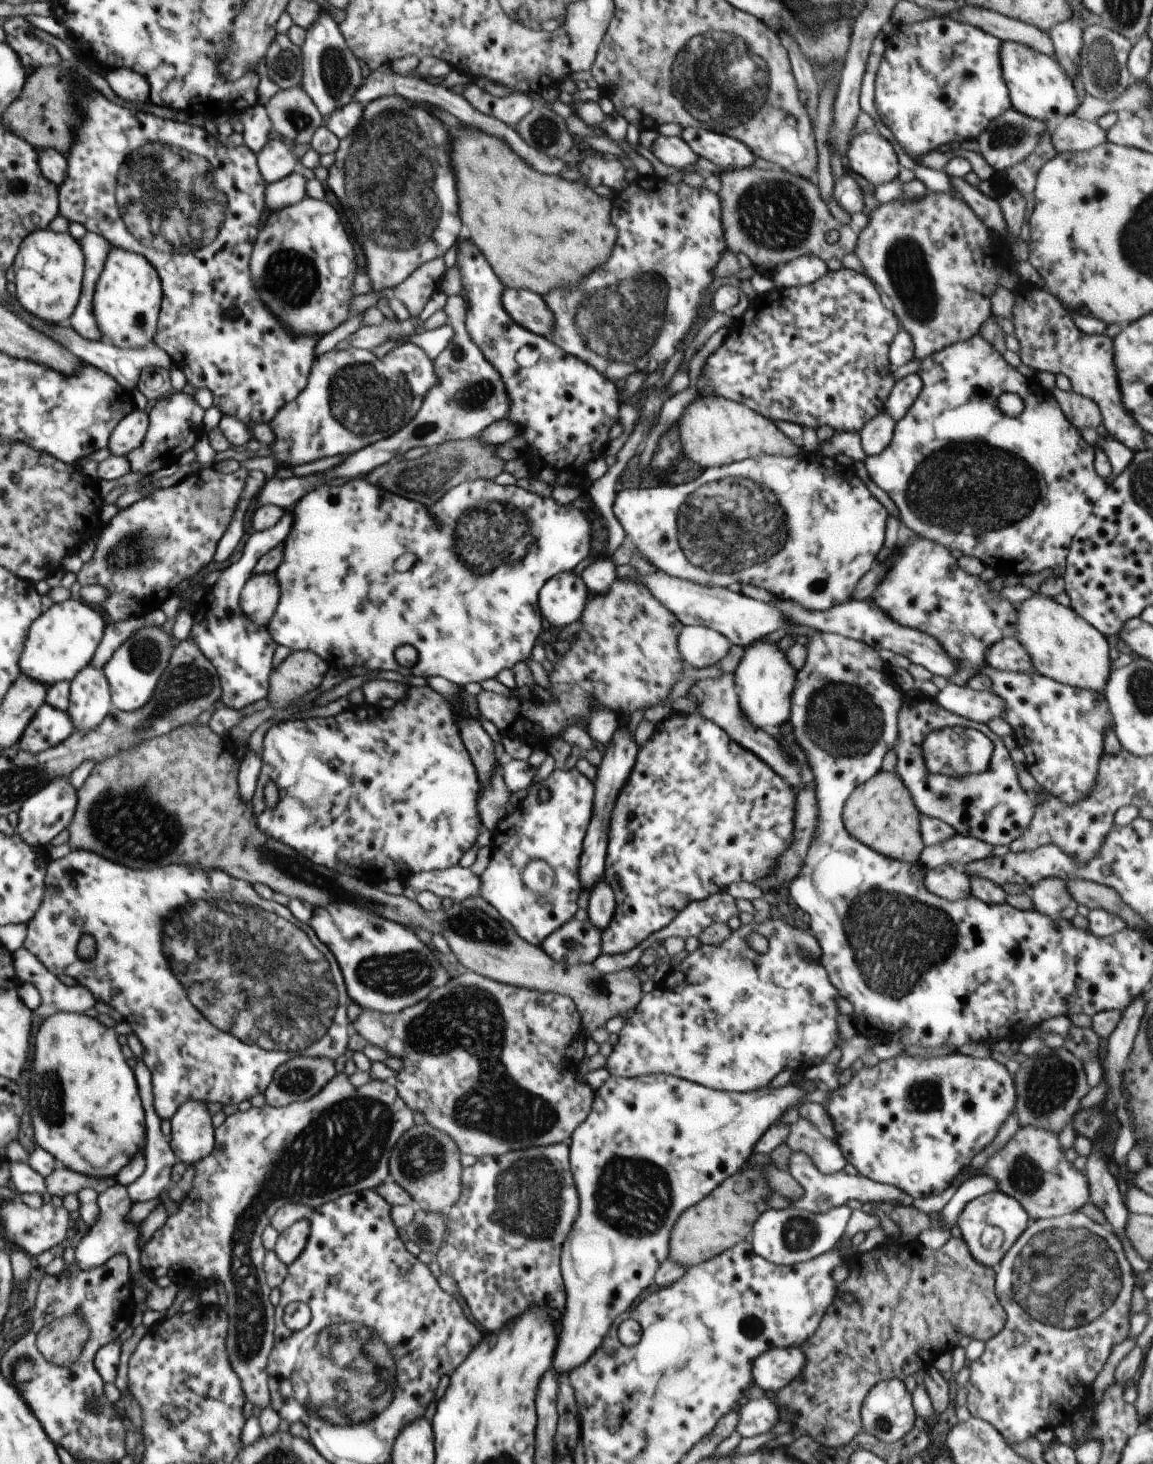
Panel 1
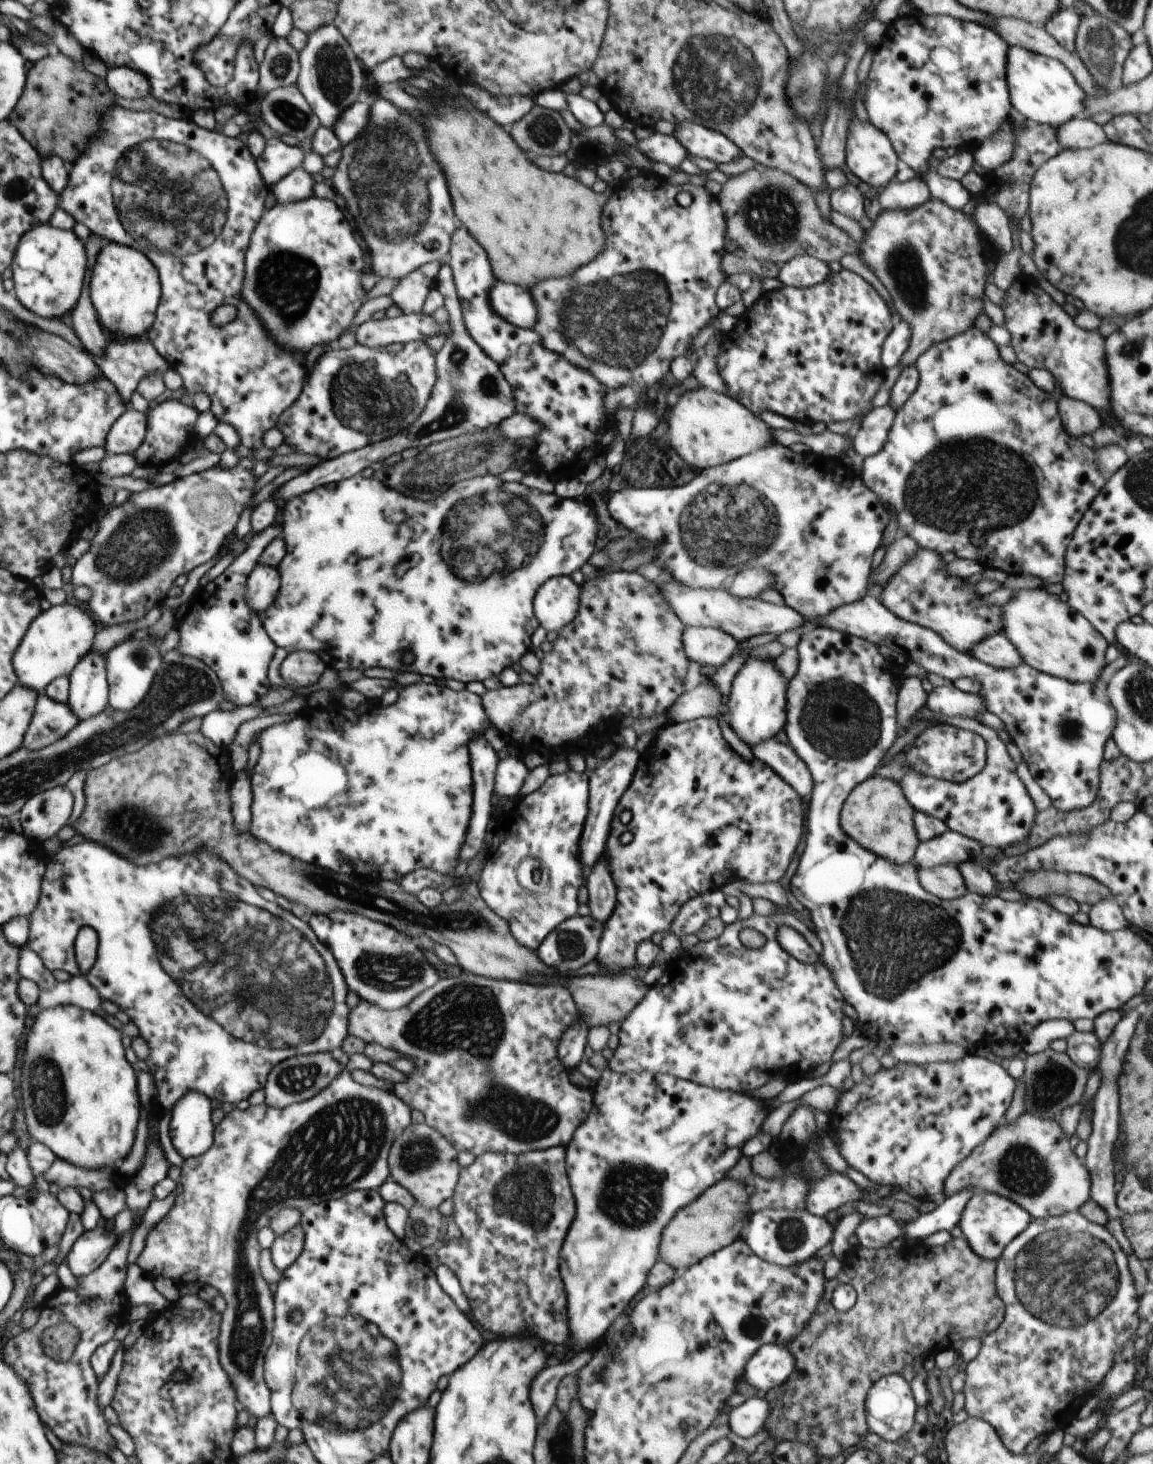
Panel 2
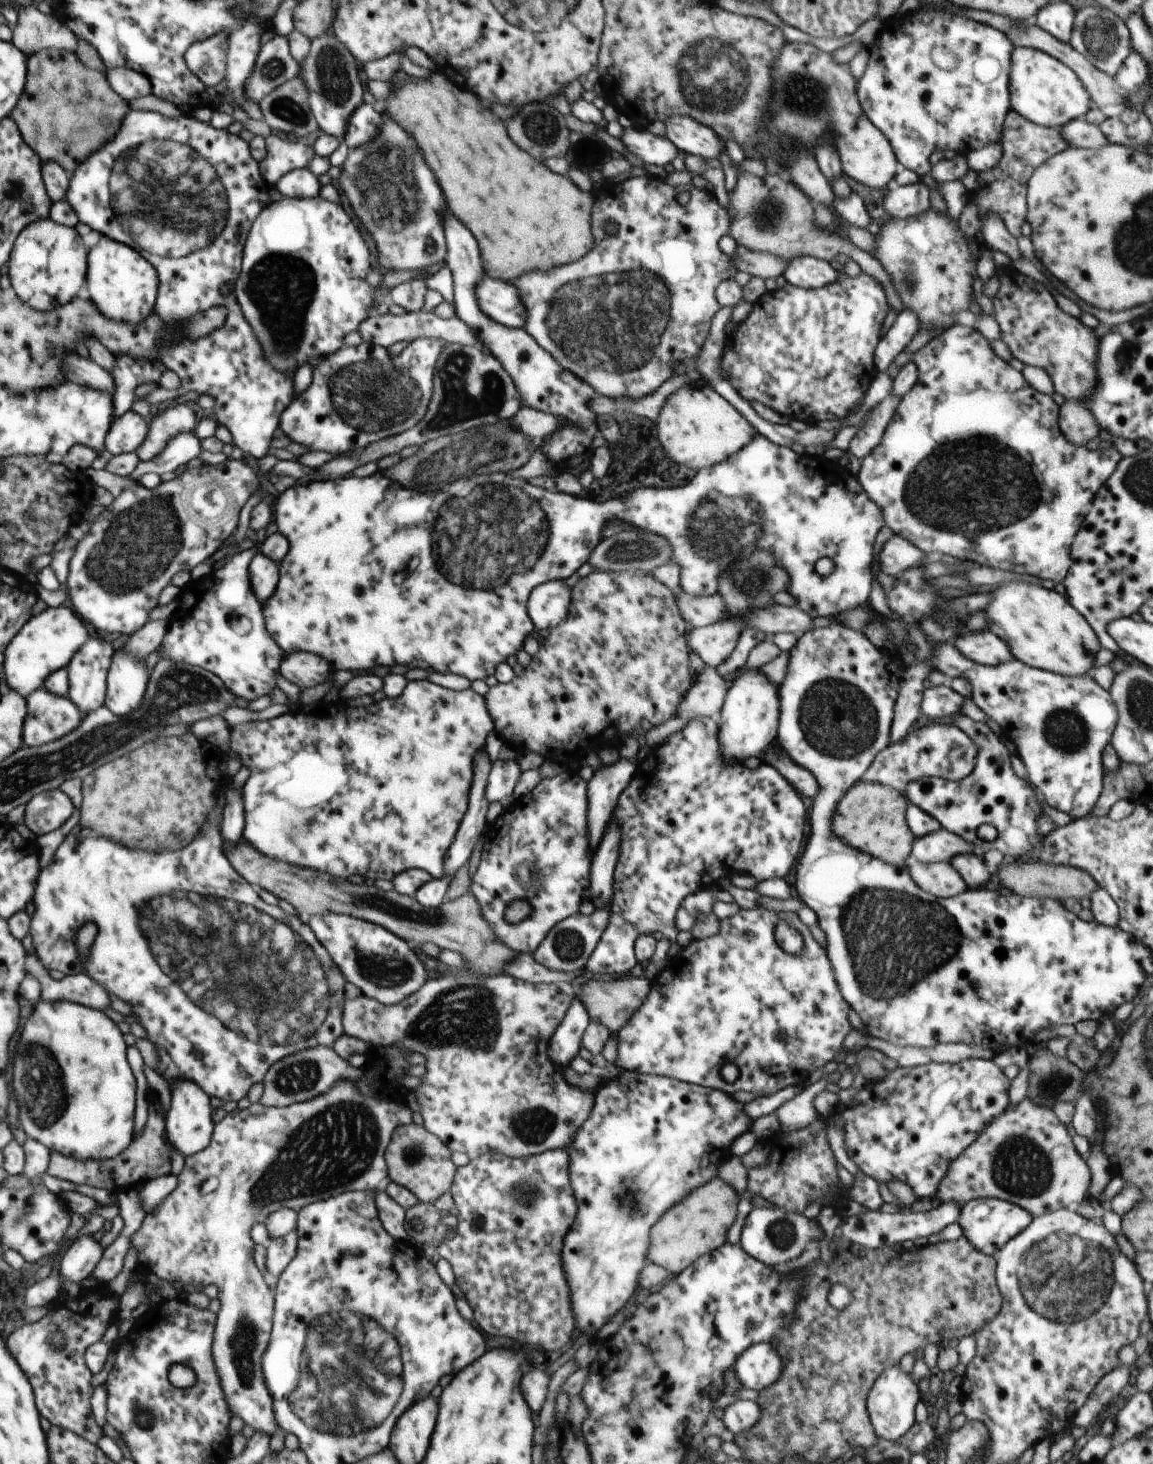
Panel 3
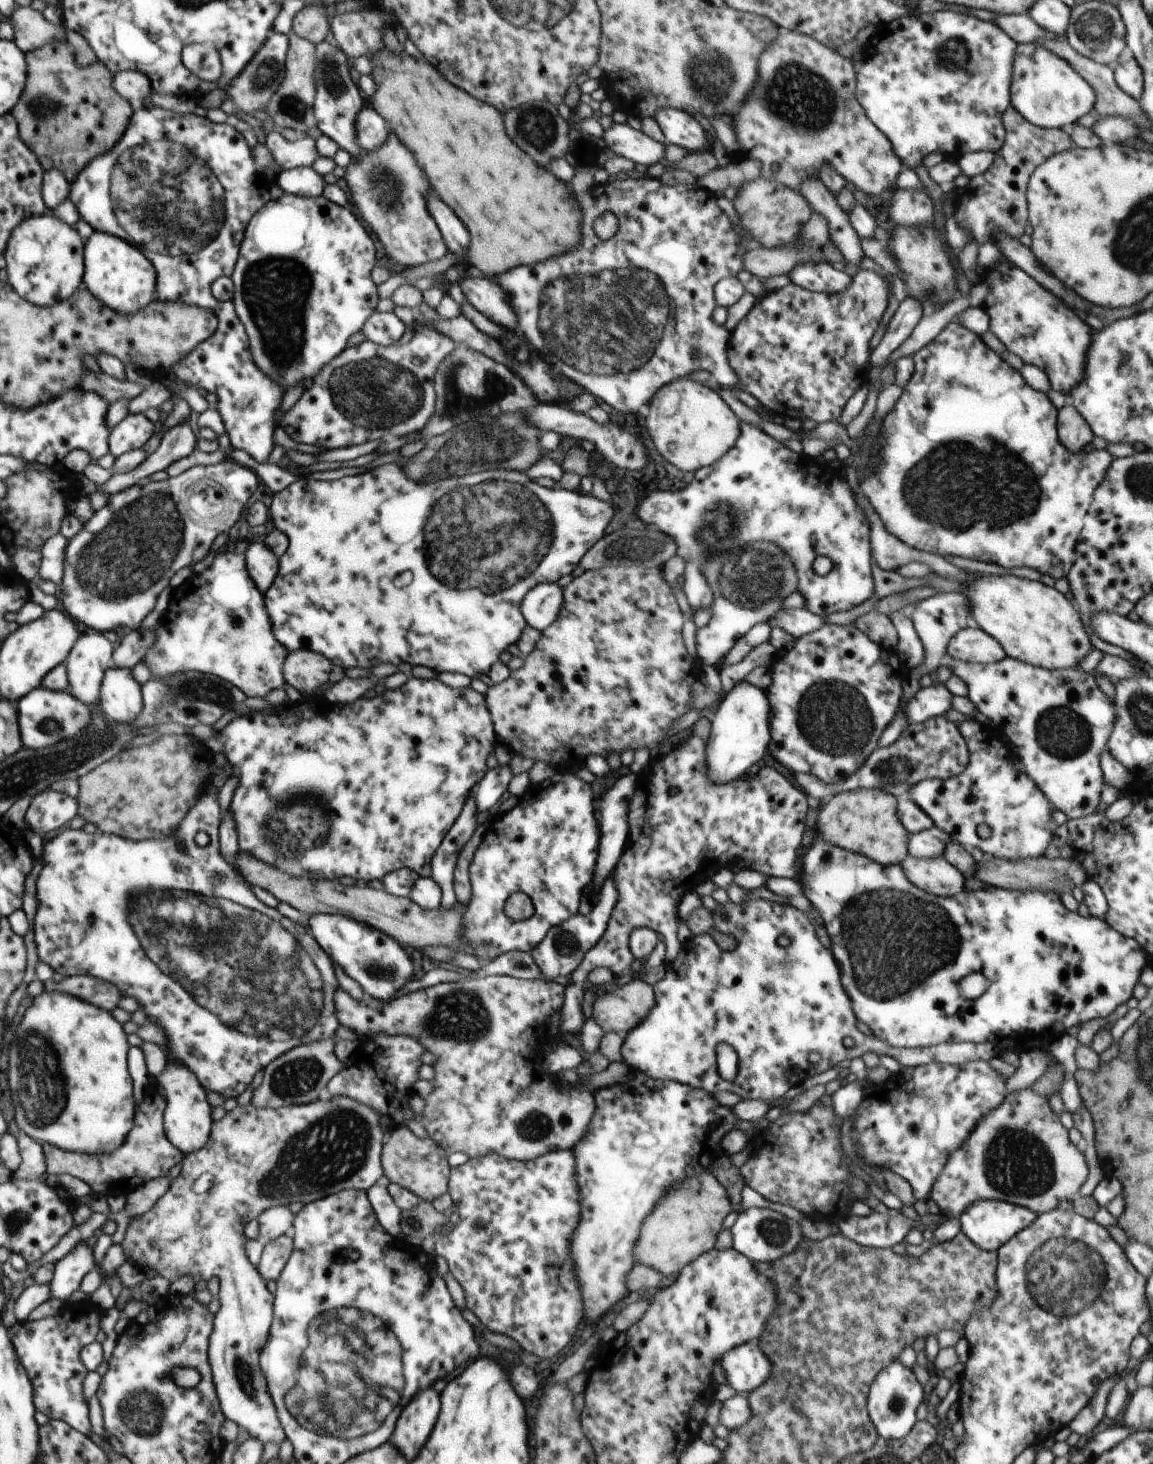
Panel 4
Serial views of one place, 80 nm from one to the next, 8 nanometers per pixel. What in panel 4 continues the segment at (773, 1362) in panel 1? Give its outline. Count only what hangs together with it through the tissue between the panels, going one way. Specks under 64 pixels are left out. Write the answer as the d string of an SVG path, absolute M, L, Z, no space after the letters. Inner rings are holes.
M748 1341L726 1353L719 1362L726 1373L727 1385L740 1394L752 1392L770 1376L772 1362L758 1341Z

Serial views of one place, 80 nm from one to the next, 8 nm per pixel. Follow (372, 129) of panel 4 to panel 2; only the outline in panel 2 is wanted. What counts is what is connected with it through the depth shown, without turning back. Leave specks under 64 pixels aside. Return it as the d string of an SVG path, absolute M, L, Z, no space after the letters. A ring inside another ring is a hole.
M356 101L348 110L344 110L344 114L340 114L332 130L344 146L354 142L362 134L368 122L370 122L370 104Z

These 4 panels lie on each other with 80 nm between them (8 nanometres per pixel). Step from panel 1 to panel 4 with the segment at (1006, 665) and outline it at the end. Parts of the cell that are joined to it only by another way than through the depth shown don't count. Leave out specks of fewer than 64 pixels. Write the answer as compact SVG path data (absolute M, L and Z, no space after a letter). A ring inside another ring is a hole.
M972 626L960 630L949 640L947 656L969 663L992 664L1006 658L1007 654L994 637Z

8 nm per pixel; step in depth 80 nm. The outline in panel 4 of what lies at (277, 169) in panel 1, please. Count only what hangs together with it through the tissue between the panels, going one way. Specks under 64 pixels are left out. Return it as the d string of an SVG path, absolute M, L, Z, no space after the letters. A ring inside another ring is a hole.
M275 131L265 135L265 145L282 171L311 167L319 156L315 141L306 134L299 134L295 142L288 141Z

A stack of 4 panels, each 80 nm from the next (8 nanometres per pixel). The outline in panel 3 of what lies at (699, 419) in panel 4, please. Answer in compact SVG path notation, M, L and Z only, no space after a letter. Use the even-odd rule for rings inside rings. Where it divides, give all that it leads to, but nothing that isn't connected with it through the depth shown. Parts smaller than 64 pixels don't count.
M688 384L669 396L657 424L658 440L672 460L692 470L710 468L742 450L757 430L712 387Z

